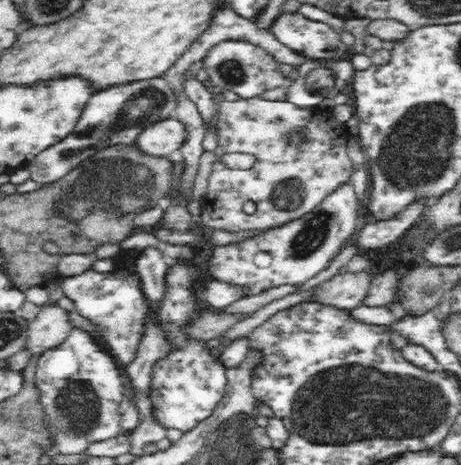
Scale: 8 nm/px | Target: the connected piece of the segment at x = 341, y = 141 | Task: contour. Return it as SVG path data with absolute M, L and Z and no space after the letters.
M261 98L252 99L238 99L238 101L227 101L220 99L217 102L217 127L219 128L217 134L218 145L214 150L214 155L222 157L226 153L250 153L256 157L254 165L250 169L230 169L226 166L226 163L220 161L214 161L212 163L212 171L208 177L207 192L202 197L203 210L200 219L202 219L203 225L208 225L211 229L223 229L230 233L246 230L265 230L274 226L280 226L286 222L292 221L294 218L304 217L304 214L310 210L320 207L320 203L324 201L325 197L328 197L341 183L348 182L352 175L352 161L348 158L348 139L350 133L347 126L344 123L340 123L330 113L322 113L318 108L301 108L294 103L290 103L285 100L268 100Z

